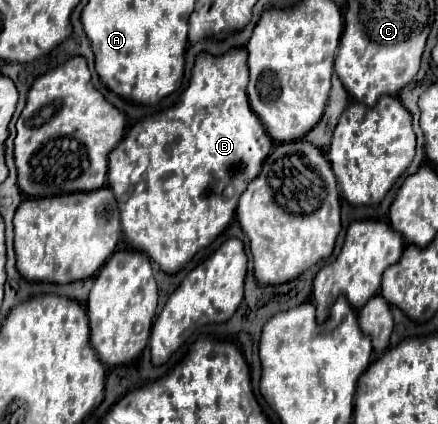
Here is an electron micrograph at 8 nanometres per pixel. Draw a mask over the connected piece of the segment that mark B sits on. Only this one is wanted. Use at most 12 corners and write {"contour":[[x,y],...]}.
{"contour":[[244,48],[108,156],[122,232],[166,274],[234,218],[272,138]]}

